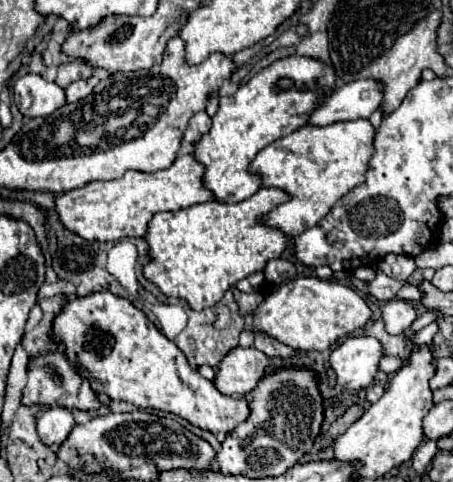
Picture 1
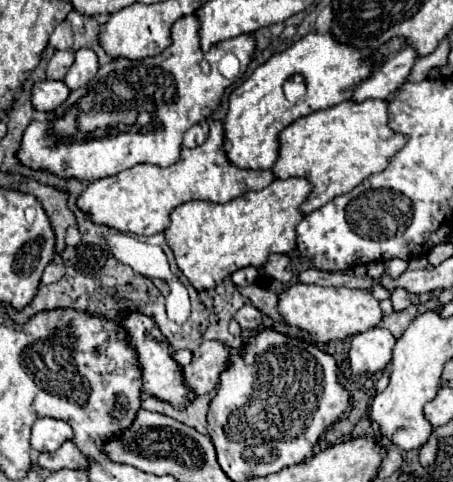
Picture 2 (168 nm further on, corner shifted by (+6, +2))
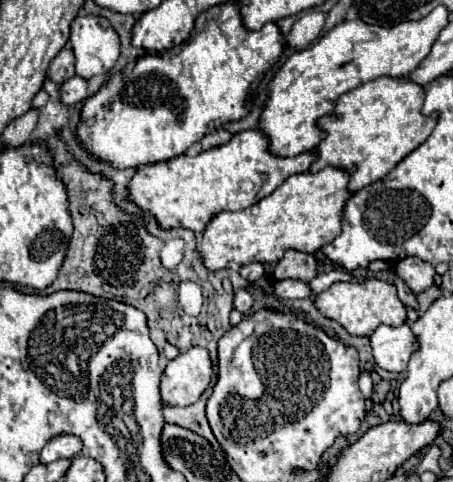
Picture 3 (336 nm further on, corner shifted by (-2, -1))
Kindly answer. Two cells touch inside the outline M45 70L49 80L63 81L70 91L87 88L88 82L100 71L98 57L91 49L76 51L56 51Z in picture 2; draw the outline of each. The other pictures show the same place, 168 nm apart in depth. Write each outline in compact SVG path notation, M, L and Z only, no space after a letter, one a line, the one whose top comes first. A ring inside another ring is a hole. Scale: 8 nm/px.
M83 47L75 52L75 61L63 78L63 82L70 91L87 88L90 86L88 82L96 76L98 71L101 72L101 68L96 53Z
M56 51L53 55L47 64L45 75L49 80L63 81L75 61L75 53L73 51Z

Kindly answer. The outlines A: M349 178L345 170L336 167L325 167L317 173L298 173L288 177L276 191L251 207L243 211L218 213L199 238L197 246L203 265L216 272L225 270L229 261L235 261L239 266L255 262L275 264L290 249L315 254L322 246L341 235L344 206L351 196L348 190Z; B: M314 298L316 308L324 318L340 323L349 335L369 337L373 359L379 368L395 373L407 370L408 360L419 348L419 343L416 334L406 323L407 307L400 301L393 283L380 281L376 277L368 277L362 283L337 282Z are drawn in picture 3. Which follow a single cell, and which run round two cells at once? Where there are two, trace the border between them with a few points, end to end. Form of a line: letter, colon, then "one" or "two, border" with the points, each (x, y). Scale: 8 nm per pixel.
A: one
B: two, border (405, 323), (398, 326), (380, 324), (369, 337)

